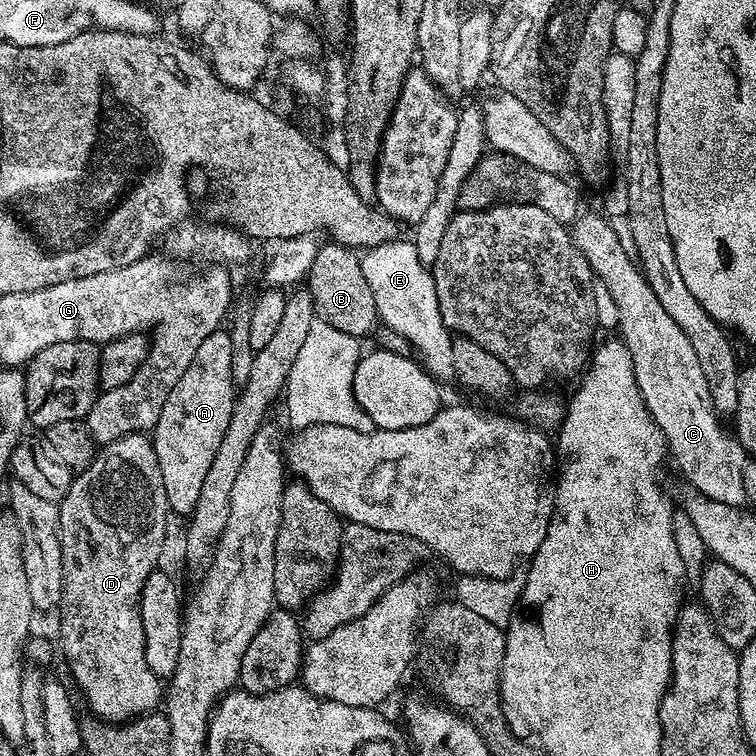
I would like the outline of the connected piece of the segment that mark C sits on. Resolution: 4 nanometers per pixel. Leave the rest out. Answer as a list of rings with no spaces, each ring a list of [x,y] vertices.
[[[587,212],[579,215],[571,225],[572,241],[576,243],[578,250],[592,268],[593,277],[602,286],[604,283],[612,295],[613,302],[616,303],[616,314],[620,318],[619,337],[632,354],[640,393],[648,412],[652,415],[652,420],[664,434],[667,451],[676,459],[681,474],[692,483],[691,487],[701,496],[714,498],[714,502],[726,502],[726,506],[735,508],[747,505],[744,468],[749,462],[749,453],[744,451],[744,447],[729,429],[727,432],[720,425],[720,420],[716,417],[717,405],[712,399],[704,367],[702,362],[698,362],[698,354],[694,354],[694,346],[690,346],[690,338],[682,334],[682,326],[678,326],[678,322],[674,322],[674,318],[666,314],[662,302],[658,302],[658,294],[654,294],[654,290],[648,285],[648,279],[644,276],[640,264],[633,259],[630,252],[628,257],[628,252],[624,249],[625,241],[614,231],[611,223],[603,215],[595,216],[594,213]]]

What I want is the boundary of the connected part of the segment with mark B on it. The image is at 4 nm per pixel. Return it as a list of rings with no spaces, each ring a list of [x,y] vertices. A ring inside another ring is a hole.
[[[335,242],[321,243],[308,271],[306,287],[313,296],[316,316],[330,322],[330,326],[338,326],[338,330],[346,330],[346,334],[357,338],[367,337],[376,328],[378,317],[374,294],[370,282],[366,282],[366,274],[362,274],[360,256],[353,249]]]

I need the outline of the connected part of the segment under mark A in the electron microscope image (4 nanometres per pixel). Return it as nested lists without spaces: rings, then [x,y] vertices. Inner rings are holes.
[[[217,330],[198,346],[194,362],[178,378],[178,386],[170,390],[170,398],[166,398],[166,406],[162,406],[162,414],[150,433],[158,470],[162,470],[162,482],[166,486],[168,507],[173,513],[191,514],[195,510],[206,474],[230,425],[233,403],[231,338],[227,331]]]

